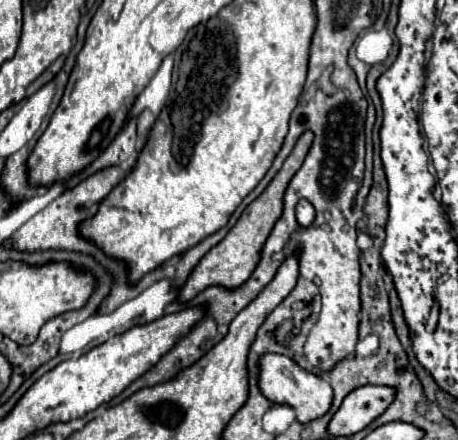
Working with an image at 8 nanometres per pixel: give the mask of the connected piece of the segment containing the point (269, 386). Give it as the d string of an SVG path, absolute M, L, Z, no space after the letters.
M266 354L260 358L260 388L270 402L292 406L298 422L312 422L312 418L324 416L330 410L334 398L332 388L324 378L302 370L282 354Z

